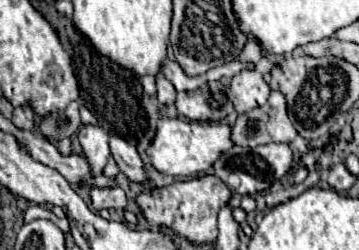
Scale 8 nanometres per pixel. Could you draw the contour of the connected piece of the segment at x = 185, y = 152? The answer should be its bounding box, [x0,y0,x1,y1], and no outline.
[148,117,234,177]

